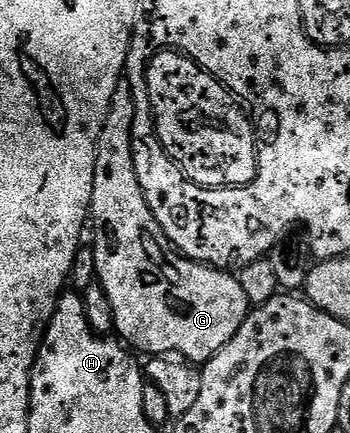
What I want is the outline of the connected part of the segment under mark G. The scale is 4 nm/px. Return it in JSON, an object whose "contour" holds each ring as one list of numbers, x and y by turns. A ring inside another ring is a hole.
{"contour":[[126,79,117,82,117,90,113,94,99,135,99,144,95,148,95,177,89,209,89,228,90,231,91,228,95,231,93,251,97,283,103,287,109,298,109,306,113,306,115,332,132,349,140,348,143,352,151,352,147,354,155,358,174,354,192,365,202,366,219,353,221,346,231,341,233,334,237,334,237,330,245,322,249,311,247,295,245,290,241,290,238,275,223,272,220,268,210,268,208,264,198,264,165,243,161,226,155,221,155,215,145,202,145,194,137,182,133,166,131,131,137,122,137,116,135,100,131,97,131,88,127,83]]}

